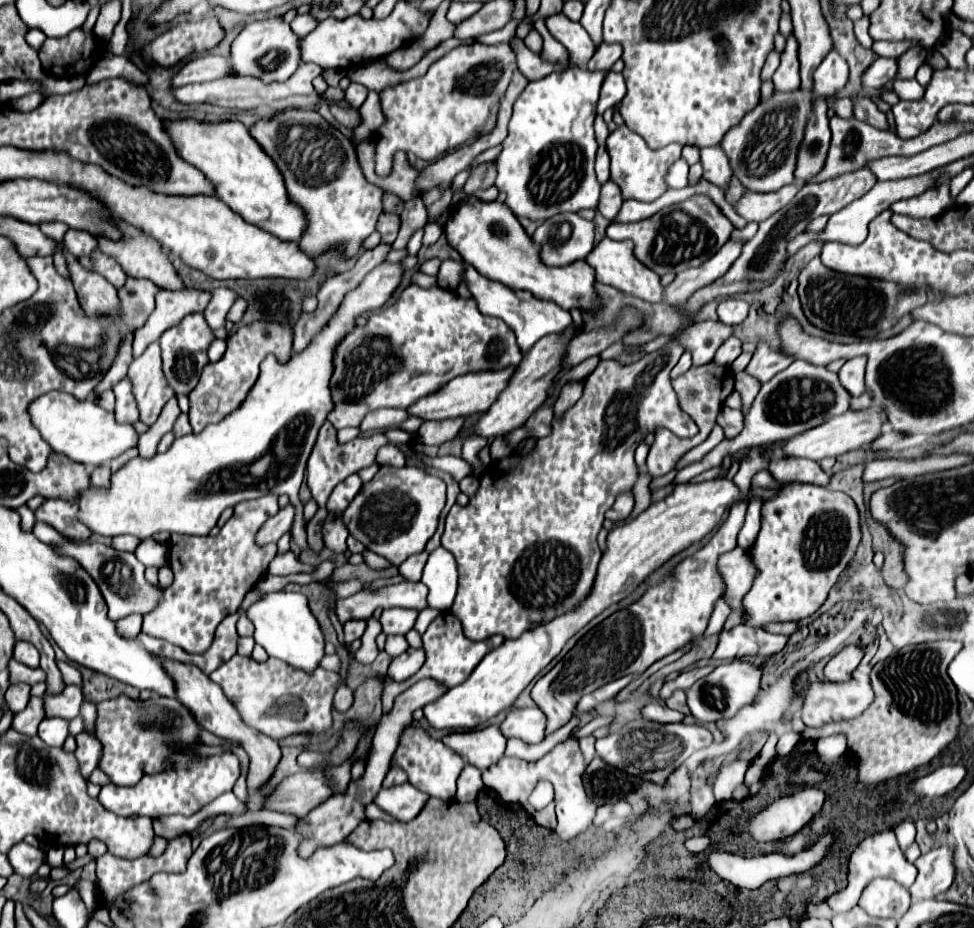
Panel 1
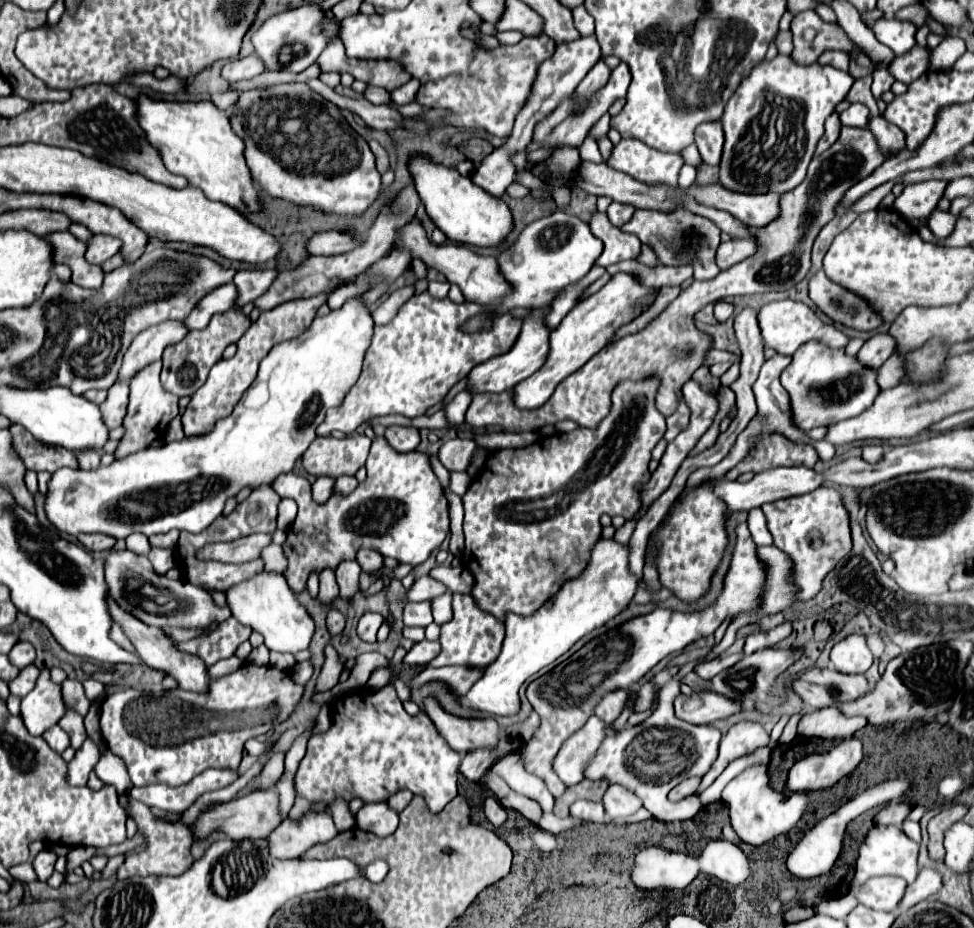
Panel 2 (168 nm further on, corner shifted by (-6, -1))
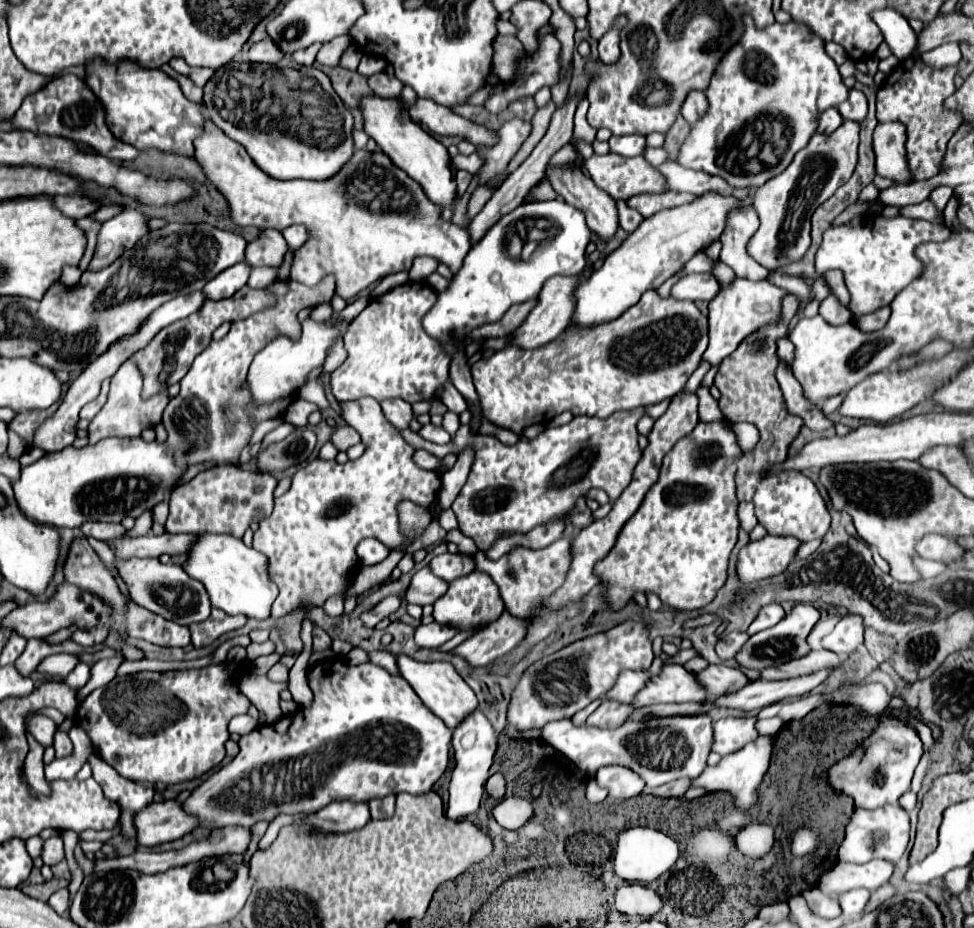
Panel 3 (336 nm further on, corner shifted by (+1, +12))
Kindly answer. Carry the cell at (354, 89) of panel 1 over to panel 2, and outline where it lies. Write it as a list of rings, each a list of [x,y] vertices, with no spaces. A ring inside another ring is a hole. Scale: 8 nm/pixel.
[[[368,85],[366,91],[364,91],[364,97],[366,97],[370,103],[374,103],[374,105],[390,103],[390,93],[388,93],[386,89],[382,89],[382,87],[372,87],[372,85]]]

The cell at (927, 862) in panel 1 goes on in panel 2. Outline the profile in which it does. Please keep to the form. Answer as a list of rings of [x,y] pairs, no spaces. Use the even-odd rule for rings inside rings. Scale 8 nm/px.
[[[924,867],[924,869],[920,871],[918,879],[916,879],[912,885],[908,885],[906,895],[904,895],[904,899],[902,899],[902,905],[900,905],[902,911],[906,911],[906,909],[914,907],[916,903],[920,903],[920,901],[936,895],[936,893],[942,889],[942,885],[944,885],[944,883],[942,883],[940,871],[934,869],[934,867]]]

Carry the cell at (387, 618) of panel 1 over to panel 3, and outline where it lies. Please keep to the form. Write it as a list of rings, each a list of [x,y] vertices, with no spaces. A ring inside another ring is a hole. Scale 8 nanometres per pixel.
[[[425,566],[413,576],[411,586],[405,594],[405,600],[409,604],[421,604],[421,606],[433,604],[437,598],[441,598],[447,592],[447,588],[449,588],[449,582],[431,574],[431,568]]]

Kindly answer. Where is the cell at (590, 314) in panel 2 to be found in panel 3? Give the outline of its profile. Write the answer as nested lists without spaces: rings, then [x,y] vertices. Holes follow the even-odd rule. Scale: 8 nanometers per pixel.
[[[703,194],[691,204],[661,210],[655,216],[645,218],[641,226],[605,258],[603,266],[595,270],[589,280],[581,282],[575,292],[577,306],[571,322],[577,326],[593,326],[619,318],[619,314],[639,302],[643,292],[659,288],[665,280],[681,272],[685,262],[689,262],[697,252],[719,240],[731,210],[749,208],[751,204],[753,194],[747,202],[739,202],[739,198],[723,198],[721,194]]]

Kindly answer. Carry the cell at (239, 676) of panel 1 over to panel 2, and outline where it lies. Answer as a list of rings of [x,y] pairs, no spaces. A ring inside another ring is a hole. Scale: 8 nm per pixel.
[[[244,663],[236,671],[212,679],[210,691],[206,695],[196,695],[180,689],[162,691],[158,695],[156,691],[144,689],[120,689],[102,701],[100,727],[108,749],[124,761],[134,787],[142,787],[154,781],[178,787],[210,767],[238,769],[244,743],[250,737],[258,737],[260,733],[266,733],[278,723],[286,721],[302,697],[304,685],[298,685],[292,679],[290,671],[282,671],[272,665],[258,667],[254,663]]]

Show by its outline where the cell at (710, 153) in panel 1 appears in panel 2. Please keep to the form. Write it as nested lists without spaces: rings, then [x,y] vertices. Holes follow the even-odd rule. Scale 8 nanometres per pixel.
[[[718,121],[702,123],[694,135],[696,135],[696,147],[698,147],[704,163],[718,167],[718,159],[722,157],[722,147],[724,147],[722,125]]]

